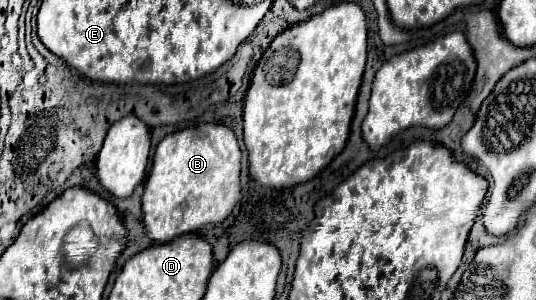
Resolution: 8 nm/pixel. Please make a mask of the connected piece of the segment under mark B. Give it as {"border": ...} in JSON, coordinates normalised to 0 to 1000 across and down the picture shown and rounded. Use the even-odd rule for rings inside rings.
{"border":[[[382,410],[375,423],[353,423],[326,437],[312,450],[289,503],[285,523],[285,557],[271,610],[271,643],[267,643],[267,743],[274,757],[274,783],[289,810],[312,810],[323,790],[345,783],[345,777],[368,777],[382,750],[409,750],[416,743],[438,683],[453,663],[450,610],[446,610],[446,557],[450,537],[450,497],[442,483],[438,443],[420,423],[420,417],[401,417],[401,410]],[[368,437],[379,437],[379,463],[364,463],[360,450]]]}

